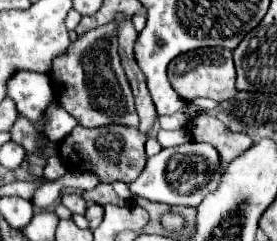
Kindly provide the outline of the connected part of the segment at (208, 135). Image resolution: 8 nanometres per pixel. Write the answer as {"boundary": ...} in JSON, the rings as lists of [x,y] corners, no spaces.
{"boundary":[[[201,114],[201,116],[193,118],[187,128],[193,134],[195,142],[213,144],[225,164],[229,164],[233,158],[237,158],[239,154],[243,154],[245,150],[249,150],[253,146],[251,138],[247,134],[231,132],[229,128],[223,126],[221,120],[217,120],[215,116],[209,116],[209,114]]]}

